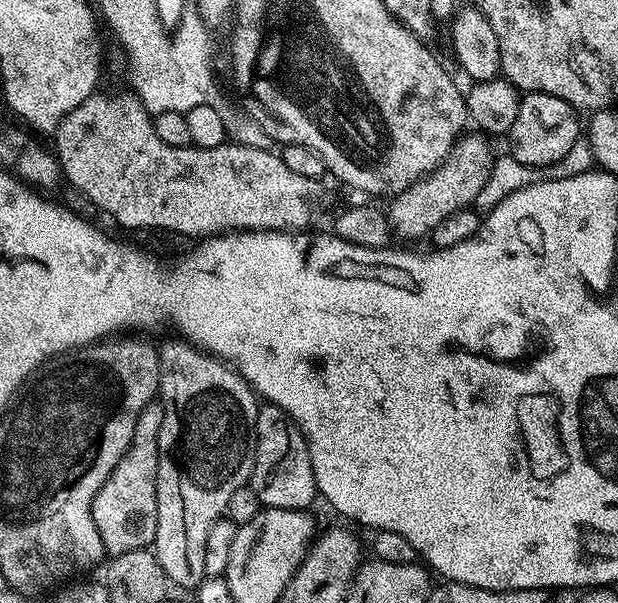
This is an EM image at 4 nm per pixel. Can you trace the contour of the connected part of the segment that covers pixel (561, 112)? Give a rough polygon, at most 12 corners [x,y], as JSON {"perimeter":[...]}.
{"perimeter":[[524,94],[509,132],[521,165],[553,165],[581,137],[580,112]]}

